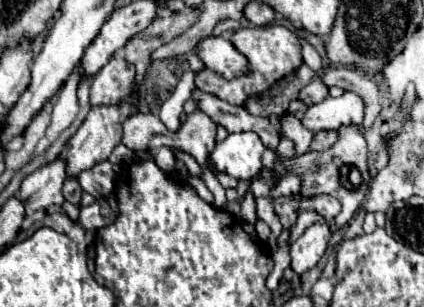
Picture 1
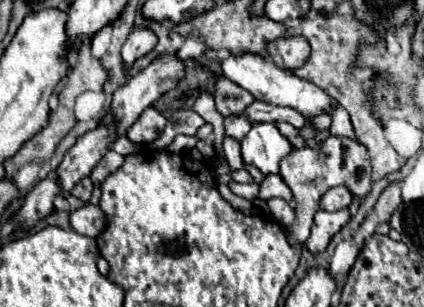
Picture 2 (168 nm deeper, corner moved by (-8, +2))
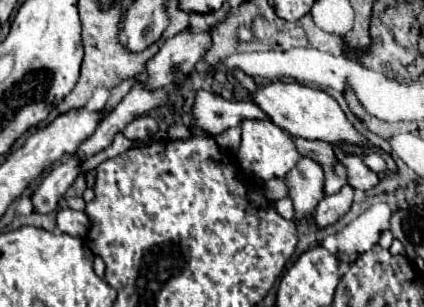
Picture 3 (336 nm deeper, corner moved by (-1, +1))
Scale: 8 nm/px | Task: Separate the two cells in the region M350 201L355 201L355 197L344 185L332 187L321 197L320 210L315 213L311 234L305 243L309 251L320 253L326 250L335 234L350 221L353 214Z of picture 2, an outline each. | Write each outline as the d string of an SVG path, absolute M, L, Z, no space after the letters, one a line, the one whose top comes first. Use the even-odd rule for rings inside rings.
M344 185L332 187L328 192L321 197L320 210L337 211L344 207L352 207L350 201L355 201L350 189Z
M344 207L337 211L319 210L315 213L311 234L305 243L307 249L312 253L326 250L335 234L350 221L352 214L352 207Z

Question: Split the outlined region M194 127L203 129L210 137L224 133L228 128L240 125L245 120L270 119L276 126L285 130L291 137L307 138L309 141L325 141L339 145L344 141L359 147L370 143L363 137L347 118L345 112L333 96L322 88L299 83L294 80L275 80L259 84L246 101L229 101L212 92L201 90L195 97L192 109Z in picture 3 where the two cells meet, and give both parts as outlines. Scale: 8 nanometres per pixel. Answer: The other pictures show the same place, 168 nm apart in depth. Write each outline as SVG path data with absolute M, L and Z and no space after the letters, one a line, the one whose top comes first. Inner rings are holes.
M275 80L259 84L250 93L253 101L269 119L291 137L307 138L309 141L325 141L330 145L339 145L344 141L359 147L368 147L370 143L363 137L347 118L345 112L333 96L322 88L299 83L294 80Z
M201 90L192 109L194 127L203 129L210 137L224 133L245 120L267 120L269 116L250 99L229 101L212 92Z

